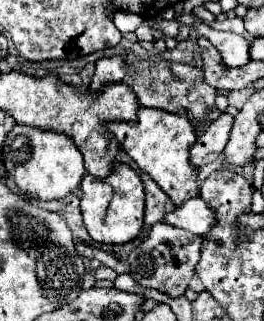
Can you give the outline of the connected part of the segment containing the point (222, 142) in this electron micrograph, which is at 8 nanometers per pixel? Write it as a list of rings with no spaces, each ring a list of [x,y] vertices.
[[[221,114],[215,122],[209,124],[209,128],[203,134],[197,136],[195,144],[189,150],[189,154],[191,154],[191,166],[195,170],[199,170],[205,164],[213,162],[225,150],[231,126],[233,126],[233,116]]]

